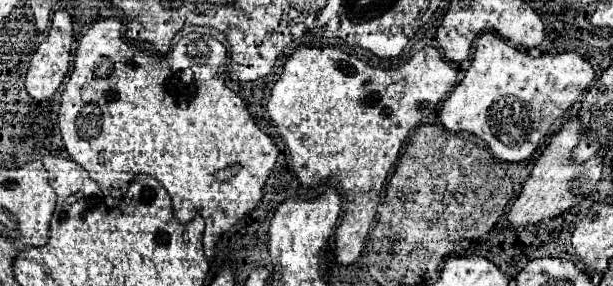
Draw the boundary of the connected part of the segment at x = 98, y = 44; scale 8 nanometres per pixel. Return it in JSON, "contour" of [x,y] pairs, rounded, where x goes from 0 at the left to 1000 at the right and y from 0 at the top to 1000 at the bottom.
{"contour":[[[171,66],[158,73],[132,136],[96,381],[96,451],[113,556],[129,570],[165,654],[175,731],[191,724],[188,703],[207,675],[210,640],[227,605],[253,619],[279,682],[292,780],[312,773],[318,745],[328,745],[334,766],[331,864],[341,920],[351,906],[347,871],[357,829],[423,717],[432,633],[455,542],[442,479],[409,416],[396,346],[367,297],[367,255],[370,178],[344,122],[308,115],[289,143],[279,185],[263,199],[210,157],[201,122],[201,80]]]}

